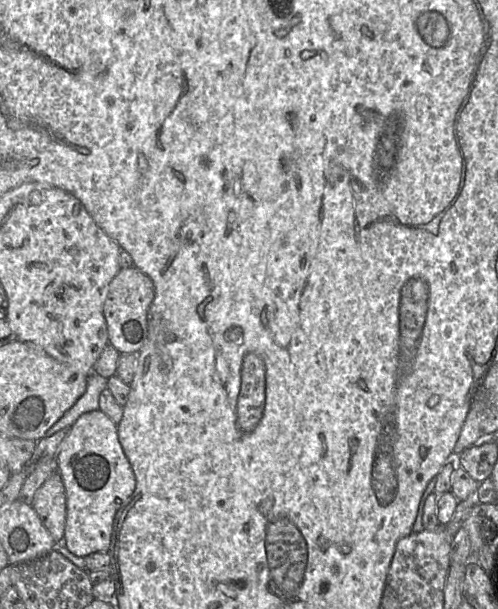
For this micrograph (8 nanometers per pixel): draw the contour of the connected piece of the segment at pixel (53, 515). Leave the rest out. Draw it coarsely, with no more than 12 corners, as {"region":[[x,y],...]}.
{"region":[[59,473],[36,492],[31,505],[56,543],[65,534],[67,501]]}

